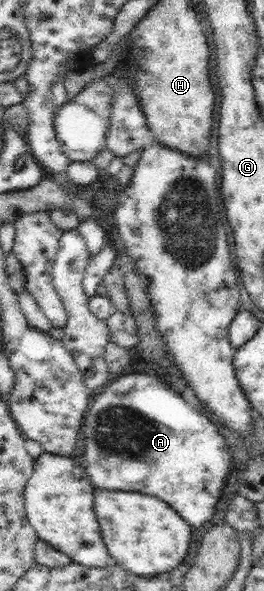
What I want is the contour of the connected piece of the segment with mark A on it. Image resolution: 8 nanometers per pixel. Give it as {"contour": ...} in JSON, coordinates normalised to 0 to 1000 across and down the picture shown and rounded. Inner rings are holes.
{"contour":[[[564,633],[451,636],[356,673],[307,724],[322,738],[322,785],[307,788],[322,788],[352,822],[420,829],[519,829],[610,843],[610,848],[655,856],[731,895],[788,887],[886,783],[871,755],[818,719],[754,690],[716,687],[689,667],[648,660],[610,640]]]}

